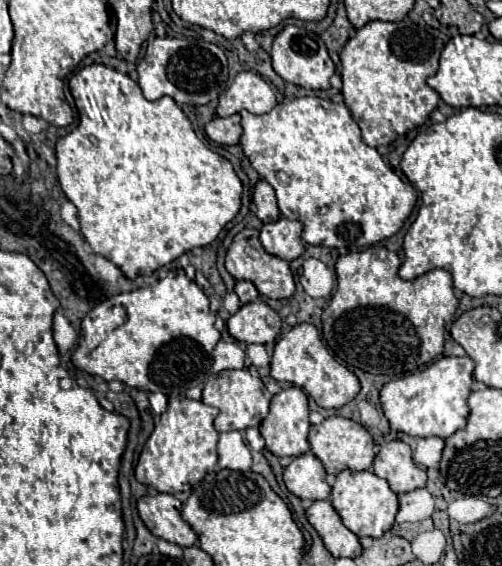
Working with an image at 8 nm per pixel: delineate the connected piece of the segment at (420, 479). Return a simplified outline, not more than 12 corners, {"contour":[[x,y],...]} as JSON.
{"contour":[[402,441],[380,447],[374,473],[394,493],[426,487],[426,471],[414,465]]}

